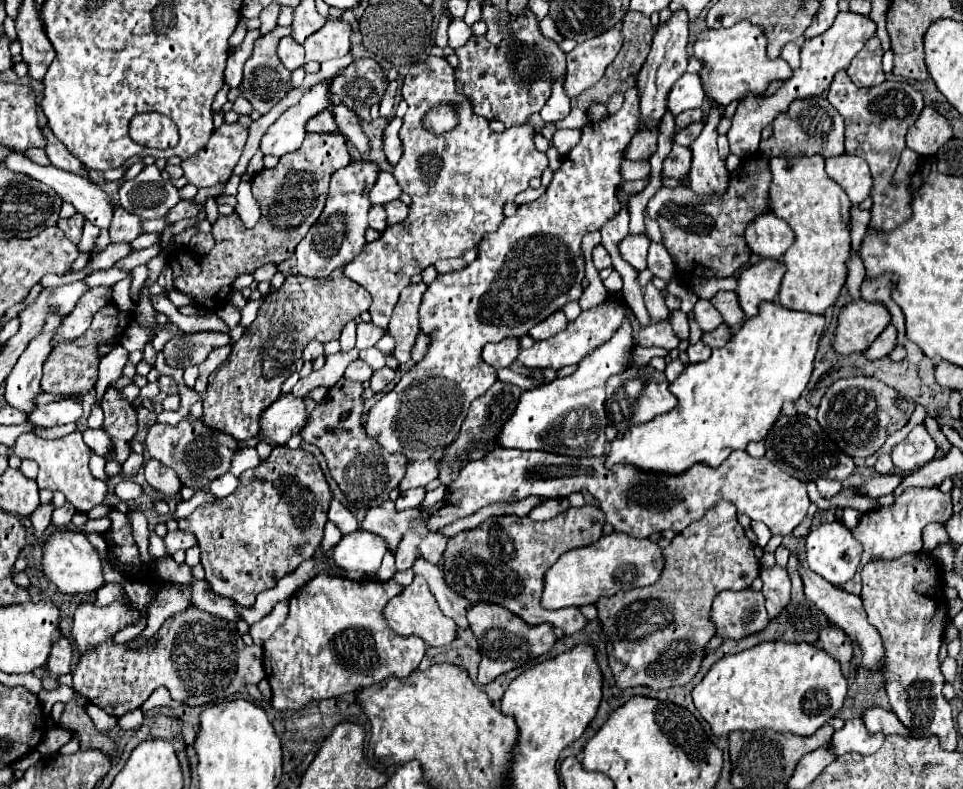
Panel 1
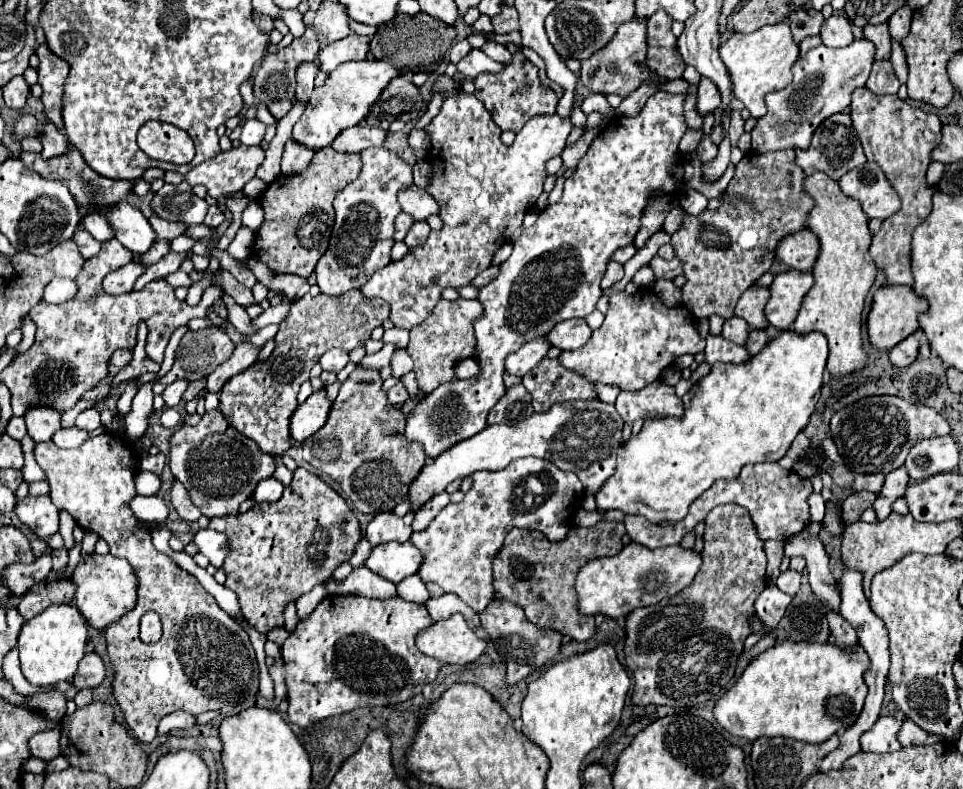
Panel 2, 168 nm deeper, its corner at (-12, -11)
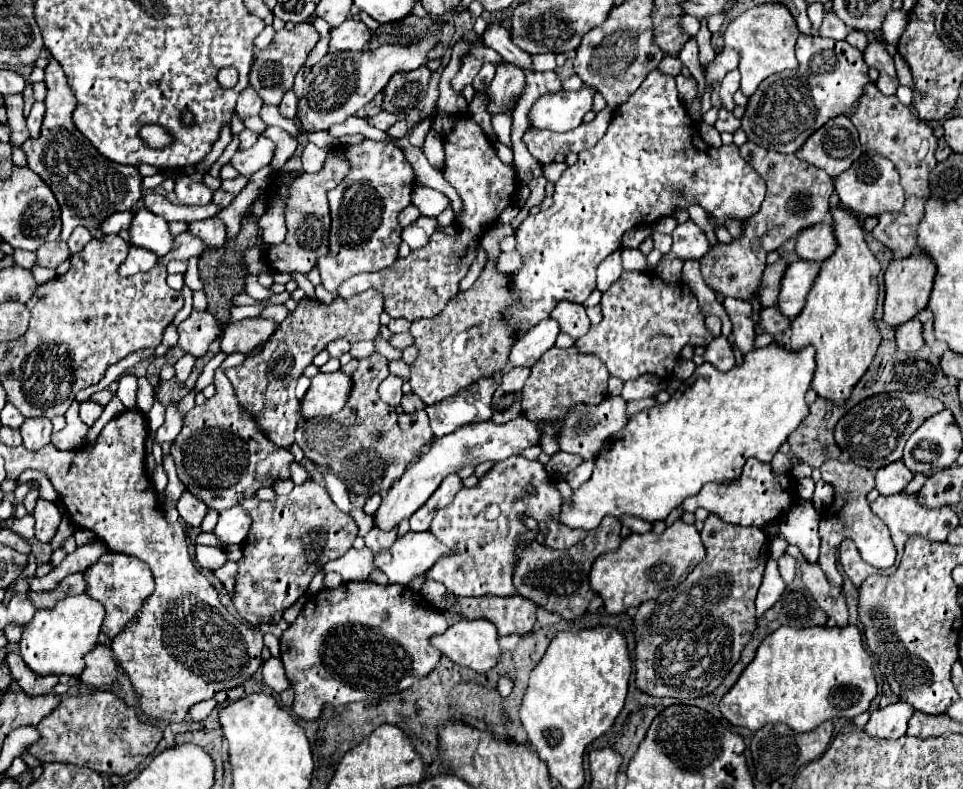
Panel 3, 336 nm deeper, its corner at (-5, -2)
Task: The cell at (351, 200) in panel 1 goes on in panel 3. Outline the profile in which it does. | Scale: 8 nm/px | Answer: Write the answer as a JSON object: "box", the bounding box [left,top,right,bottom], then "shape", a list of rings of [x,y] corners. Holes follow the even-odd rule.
{"box":[300,139,414,295],"shape":[[[364,139],[354,147],[332,145],[324,149],[309,143],[300,159],[306,172],[315,173],[322,168],[330,153],[339,152],[350,159],[352,167],[340,187],[328,191],[332,217],[330,245],[328,253],[316,263],[322,277],[322,287],[332,295],[336,295],[338,287],[352,275],[362,271],[380,271],[396,261],[398,245],[402,241],[396,215],[410,203],[410,191],[414,187],[414,173],[404,153],[394,145],[376,143],[370,139]]]}

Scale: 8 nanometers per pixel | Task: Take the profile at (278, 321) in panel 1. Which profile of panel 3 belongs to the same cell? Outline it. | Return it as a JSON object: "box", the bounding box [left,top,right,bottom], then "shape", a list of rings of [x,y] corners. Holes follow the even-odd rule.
{"box":[226,289,384,447],"shape":[[[368,289],[354,297],[336,297],[330,305],[320,303],[316,297],[298,301],[296,311],[292,311],[266,341],[262,353],[252,359],[246,359],[240,367],[226,371],[240,407],[250,413],[258,429],[278,447],[290,447],[294,443],[296,423],[300,421],[300,401],[294,395],[296,379],[312,363],[326,343],[334,339],[346,339],[350,343],[368,339],[372,341],[378,335],[380,313],[384,311],[384,299],[378,291]]]}

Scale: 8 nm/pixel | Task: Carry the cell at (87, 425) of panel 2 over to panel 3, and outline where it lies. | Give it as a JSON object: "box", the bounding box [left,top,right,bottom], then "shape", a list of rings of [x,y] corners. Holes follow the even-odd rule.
{"box":[80,401,102,425],"shape":[[[84,401],[80,403],[80,419],[86,423],[86,425],[92,425],[102,413],[102,407],[98,403],[92,403],[92,401]]]}

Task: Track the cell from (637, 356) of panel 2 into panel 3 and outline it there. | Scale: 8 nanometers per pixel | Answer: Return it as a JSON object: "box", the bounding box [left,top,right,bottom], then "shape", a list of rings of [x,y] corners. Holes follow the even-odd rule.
{"box":[574,271,712,381],"shape":[[[624,271],[620,275],[620,279],[614,281],[612,287],[602,295],[600,307],[602,307],[602,315],[604,315],[602,321],[598,325],[592,325],[590,331],[574,343],[574,347],[580,353],[598,357],[606,365],[608,373],[622,381],[638,379],[644,373],[654,373],[660,379],[670,379],[672,369],[678,363],[678,353],[684,345],[696,347],[696,345],[708,345],[712,341],[710,333],[706,331],[704,317],[698,309],[698,301],[692,295],[692,291],[688,289],[688,285],[664,283],[658,275],[652,275],[652,273]]]}

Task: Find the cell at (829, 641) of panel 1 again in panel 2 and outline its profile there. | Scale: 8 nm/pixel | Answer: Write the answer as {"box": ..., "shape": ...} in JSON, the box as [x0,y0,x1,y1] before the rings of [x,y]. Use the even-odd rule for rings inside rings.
{"box":[827,610,857,646],"shape":[[[827,610],[827,620],[829,620],[829,628],[831,628],[833,642],[837,642],[839,646],[851,646],[851,644],[857,642],[855,628],[839,612]]]}

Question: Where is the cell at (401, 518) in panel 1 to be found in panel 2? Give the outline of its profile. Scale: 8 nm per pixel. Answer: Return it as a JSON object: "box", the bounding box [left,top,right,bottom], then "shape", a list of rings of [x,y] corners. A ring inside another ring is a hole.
{"box":[365,512,413,546],"shape":[[[381,512],[375,514],[375,518],[369,522],[365,530],[365,538],[375,546],[375,544],[385,544],[391,540],[405,542],[413,534],[411,526],[403,522],[403,518],[391,514],[391,512]]]}

